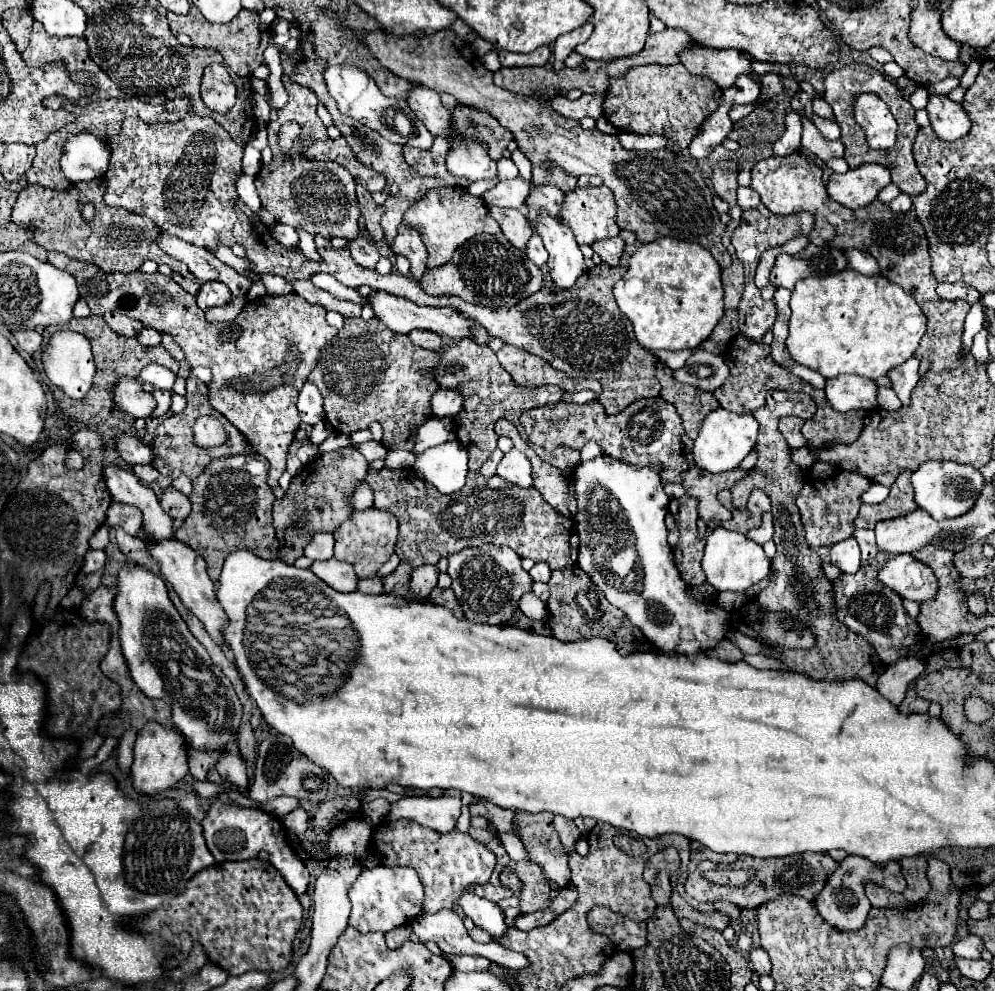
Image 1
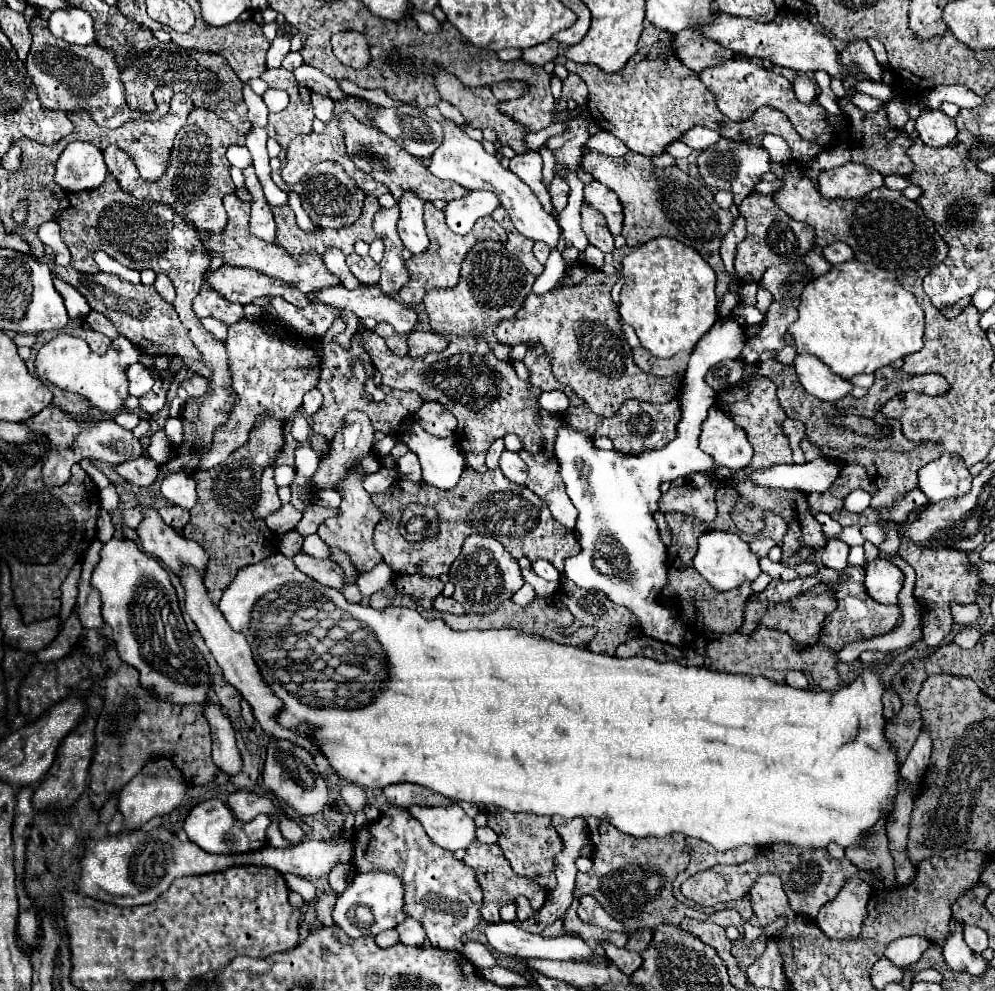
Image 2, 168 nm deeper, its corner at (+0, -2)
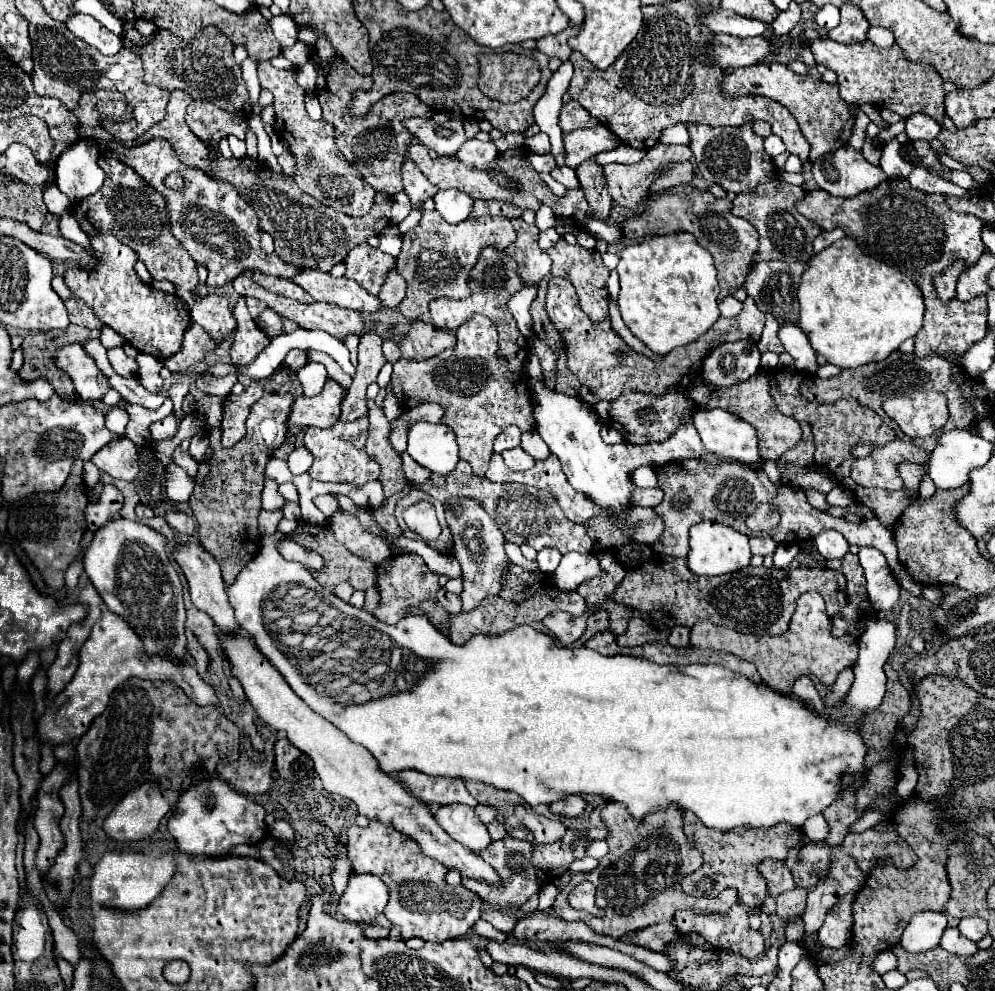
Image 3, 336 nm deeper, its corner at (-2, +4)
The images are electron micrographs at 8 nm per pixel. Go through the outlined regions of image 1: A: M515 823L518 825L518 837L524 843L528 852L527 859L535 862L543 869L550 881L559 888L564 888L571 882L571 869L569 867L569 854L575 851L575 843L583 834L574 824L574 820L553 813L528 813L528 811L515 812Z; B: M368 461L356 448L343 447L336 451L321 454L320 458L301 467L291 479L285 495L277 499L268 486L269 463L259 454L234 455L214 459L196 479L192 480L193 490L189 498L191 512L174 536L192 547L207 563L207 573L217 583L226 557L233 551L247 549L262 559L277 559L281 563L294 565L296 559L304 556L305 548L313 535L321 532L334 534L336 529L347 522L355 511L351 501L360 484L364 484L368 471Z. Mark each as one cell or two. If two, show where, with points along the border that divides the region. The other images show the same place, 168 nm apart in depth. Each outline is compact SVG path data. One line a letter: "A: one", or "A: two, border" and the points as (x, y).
A: two, border (555, 816), (552, 819), (553, 826), (562, 846), (568, 854)
B: two, border (276, 498), (271, 514), (272, 528), (279, 541), (277, 558)

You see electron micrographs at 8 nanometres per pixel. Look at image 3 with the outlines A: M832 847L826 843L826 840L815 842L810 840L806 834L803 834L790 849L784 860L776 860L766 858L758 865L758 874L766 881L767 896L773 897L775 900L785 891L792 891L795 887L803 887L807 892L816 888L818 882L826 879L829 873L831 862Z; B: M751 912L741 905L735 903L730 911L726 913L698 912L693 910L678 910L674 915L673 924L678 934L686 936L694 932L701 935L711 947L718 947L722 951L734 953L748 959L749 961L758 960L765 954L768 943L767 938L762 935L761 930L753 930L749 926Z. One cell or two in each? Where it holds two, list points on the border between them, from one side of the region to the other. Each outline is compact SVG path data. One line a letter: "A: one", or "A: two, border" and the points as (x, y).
A: two, border (783, 860), (784, 866), (791, 874), (796, 885)
B: one

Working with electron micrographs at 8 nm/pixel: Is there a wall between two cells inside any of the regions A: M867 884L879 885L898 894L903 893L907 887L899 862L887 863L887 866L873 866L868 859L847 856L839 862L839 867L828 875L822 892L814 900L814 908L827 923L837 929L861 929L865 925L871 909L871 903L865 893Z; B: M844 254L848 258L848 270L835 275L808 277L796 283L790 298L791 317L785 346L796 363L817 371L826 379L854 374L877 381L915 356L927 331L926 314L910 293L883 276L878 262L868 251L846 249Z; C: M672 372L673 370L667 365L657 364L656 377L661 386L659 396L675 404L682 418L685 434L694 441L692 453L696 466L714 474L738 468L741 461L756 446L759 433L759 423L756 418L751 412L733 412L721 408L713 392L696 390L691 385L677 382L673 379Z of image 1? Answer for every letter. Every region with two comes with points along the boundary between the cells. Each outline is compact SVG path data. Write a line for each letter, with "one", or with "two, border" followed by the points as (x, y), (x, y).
A: one
B: two, border (849, 268), (854, 268), (868, 276), (882, 276)
C: two, border (720, 408), (712, 410), (703, 419), (697, 435), (692, 439)

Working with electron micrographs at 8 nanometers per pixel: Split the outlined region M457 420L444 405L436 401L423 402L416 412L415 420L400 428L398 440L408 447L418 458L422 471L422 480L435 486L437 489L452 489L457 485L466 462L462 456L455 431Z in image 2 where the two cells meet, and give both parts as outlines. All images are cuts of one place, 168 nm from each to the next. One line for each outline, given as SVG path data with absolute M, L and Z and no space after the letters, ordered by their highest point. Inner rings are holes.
M436 401L423 402L416 412L415 420L430 435L451 437L455 436L457 420L444 405L437 404Z
M417 420L412 421L408 425L403 425L400 428L398 440L408 447L409 452L412 452L418 458L422 471L422 480L425 483L435 486L437 489L452 489L457 485L466 462L462 456L459 444L455 436L441 437L430 435Z

